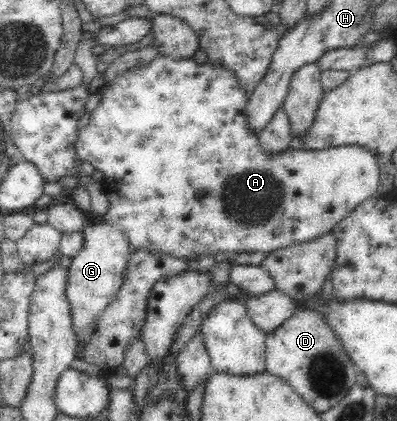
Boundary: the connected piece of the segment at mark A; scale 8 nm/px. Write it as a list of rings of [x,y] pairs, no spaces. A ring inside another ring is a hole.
[[[158,54],[145,65],[134,65],[118,73],[101,90],[101,99],[90,113],[89,125],[78,133],[75,150],[81,161],[87,160],[95,170],[103,174],[104,182],[101,184],[101,189],[109,199],[109,207],[101,219],[107,225],[115,225],[119,228],[119,231],[128,239],[131,252],[150,251],[179,260],[199,260],[204,256],[214,257],[219,251],[228,254],[261,251],[268,254],[279,248],[289,247],[295,243],[305,243],[331,232],[333,227],[345,219],[355,207],[363,204],[367,199],[378,196],[381,183],[379,180],[381,160],[363,147],[343,145],[321,150],[285,149],[275,155],[264,151],[258,133],[250,127],[247,120],[249,92],[241,86],[241,82],[235,77],[235,72],[227,66],[215,64],[209,60],[197,63],[192,57],[175,58],[175,56]]]

